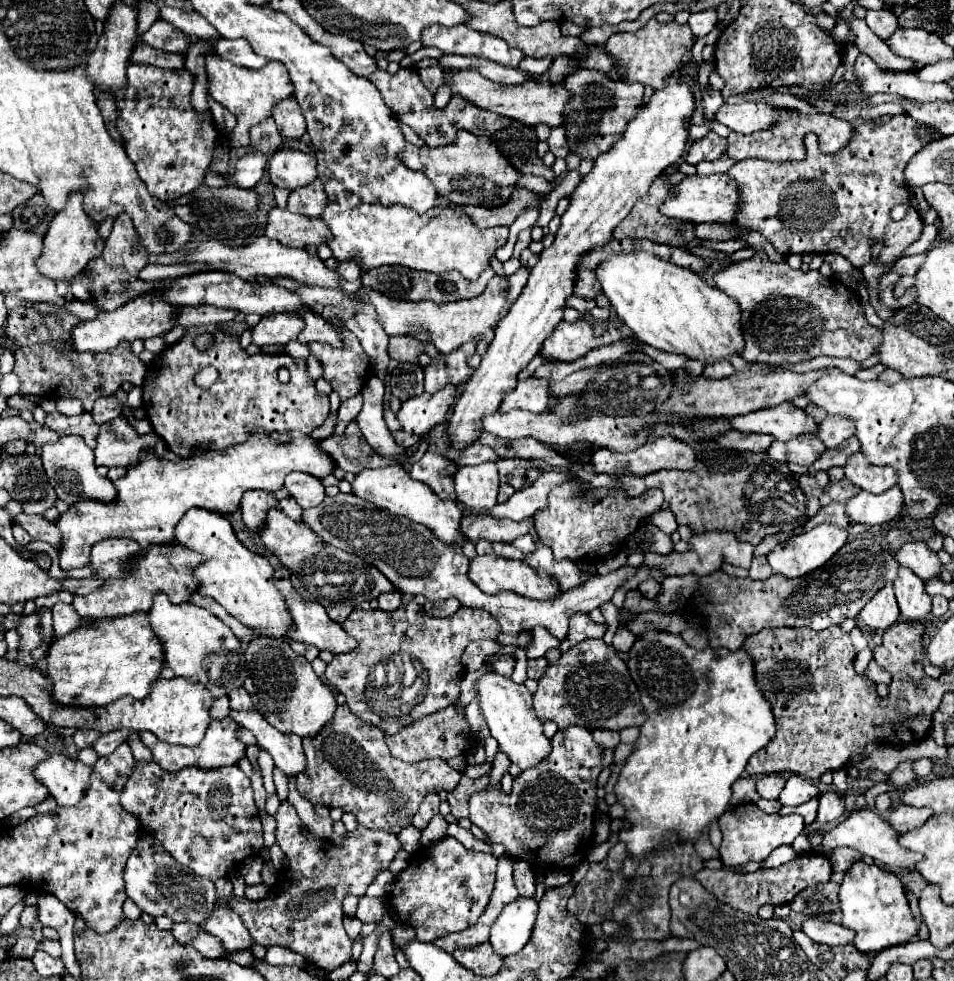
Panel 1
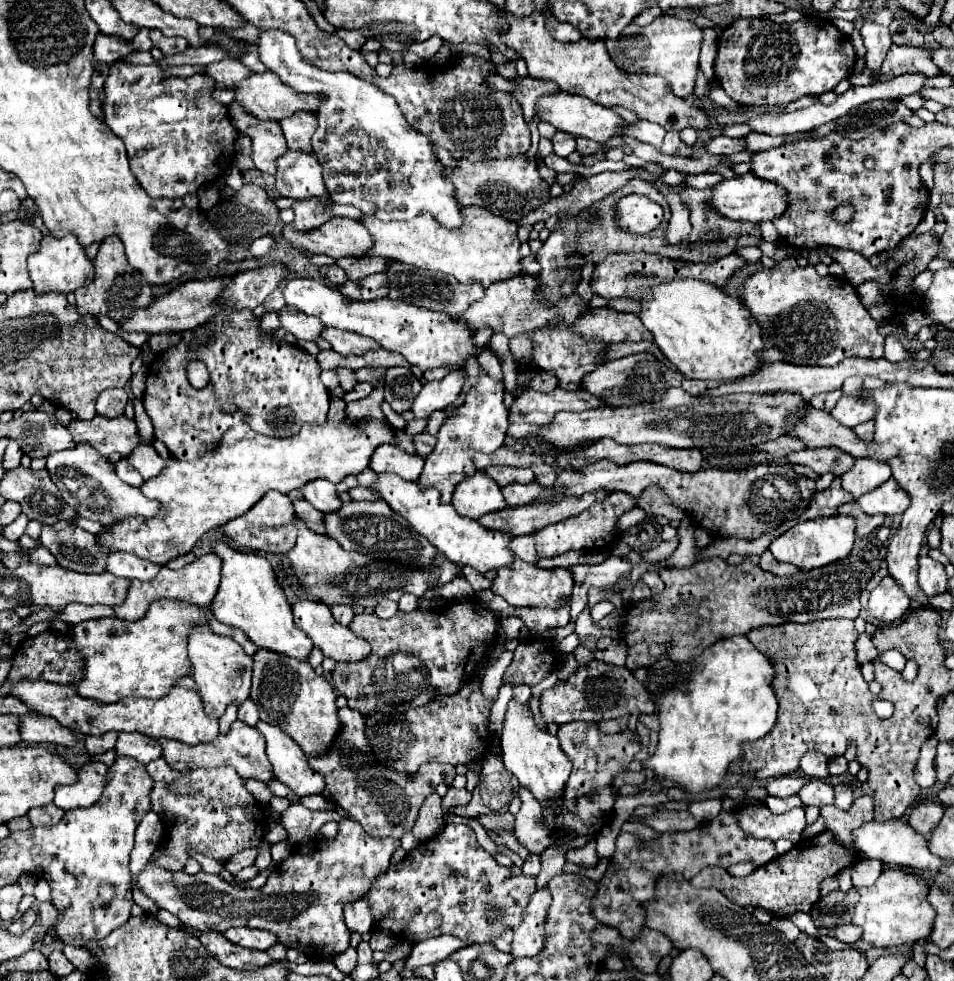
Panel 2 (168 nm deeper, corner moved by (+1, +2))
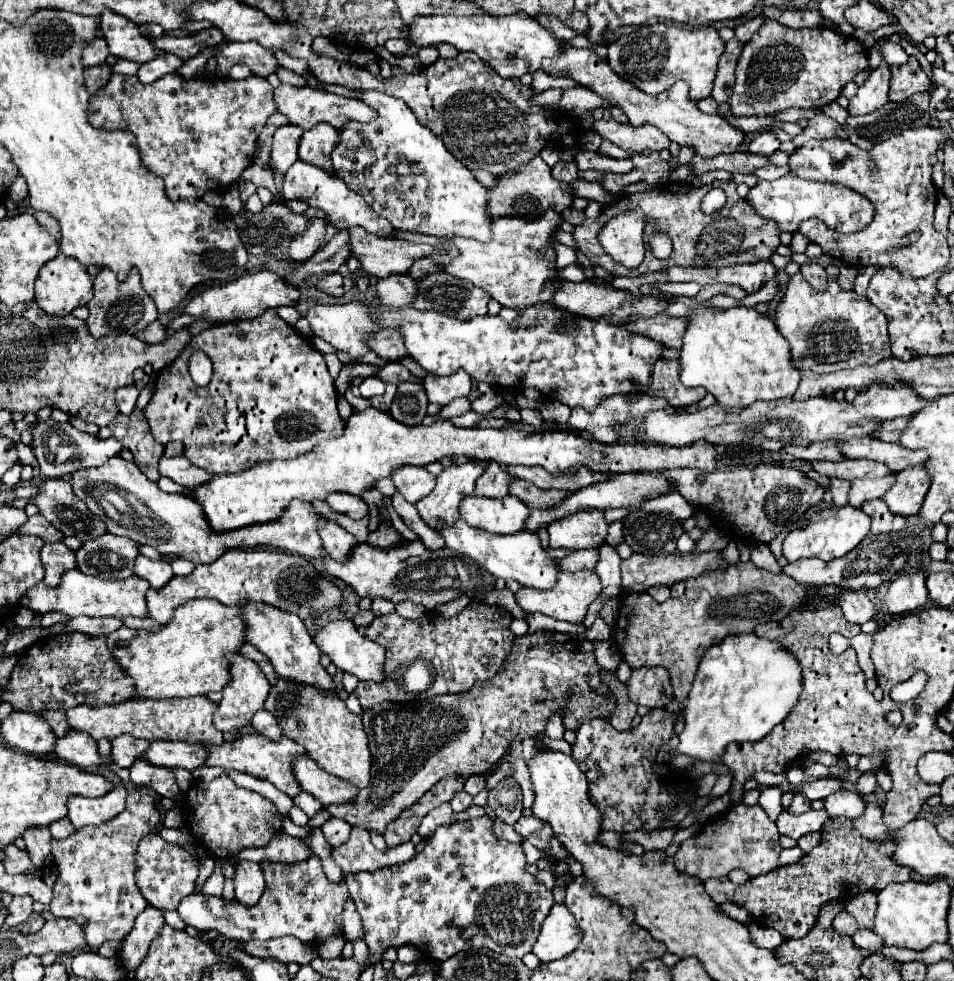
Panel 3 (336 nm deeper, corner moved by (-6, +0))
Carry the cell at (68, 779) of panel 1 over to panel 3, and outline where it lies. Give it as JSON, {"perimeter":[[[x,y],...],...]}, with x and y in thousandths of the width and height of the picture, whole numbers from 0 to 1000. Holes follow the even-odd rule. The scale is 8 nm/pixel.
{"perimeter":[[[129,800],[118,802],[118,806],[114,806],[104,814],[74,812],[72,837],[79,841],[79,845],[87,845],[91,841],[106,841],[123,833],[131,825],[131,812],[133,812],[133,806]]]}

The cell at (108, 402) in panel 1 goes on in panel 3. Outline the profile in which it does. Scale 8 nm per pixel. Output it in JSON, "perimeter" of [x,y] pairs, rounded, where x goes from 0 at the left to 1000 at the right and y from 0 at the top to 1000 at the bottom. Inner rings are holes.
{"perimeter":[[[135,392],[135,394],[129,394],[123,399],[123,415],[129,423],[137,423],[137,419],[144,411],[144,403],[146,403],[146,397],[142,392]]]}

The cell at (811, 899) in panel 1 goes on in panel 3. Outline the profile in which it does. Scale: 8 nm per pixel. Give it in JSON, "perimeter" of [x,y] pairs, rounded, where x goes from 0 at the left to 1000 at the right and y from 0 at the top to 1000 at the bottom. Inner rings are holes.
{"perimeter":[[[909,908],[896,916],[890,916],[886,920],[886,927],[888,931],[892,931],[900,945],[907,945],[907,947],[915,947],[917,945],[917,929],[919,929],[919,912]]]}

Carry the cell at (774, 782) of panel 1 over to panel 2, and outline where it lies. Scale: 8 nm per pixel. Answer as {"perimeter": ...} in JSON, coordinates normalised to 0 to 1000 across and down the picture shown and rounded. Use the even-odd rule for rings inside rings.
{"perimeter":[[[841,790],[813,792],[803,796],[803,806],[811,812],[828,812],[834,808],[834,804],[839,804],[839,800],[843,800],[843,796],[847,796],[847,792],[841,792]]]}

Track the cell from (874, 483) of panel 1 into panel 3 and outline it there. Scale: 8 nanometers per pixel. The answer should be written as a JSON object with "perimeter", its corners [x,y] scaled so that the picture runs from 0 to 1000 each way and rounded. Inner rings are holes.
{"perimeter":[[[930,484],[923,488],[896,488],[890,501],[890,515],[903,517],[907,511],[926,507],[938,494],[938,484]]]}

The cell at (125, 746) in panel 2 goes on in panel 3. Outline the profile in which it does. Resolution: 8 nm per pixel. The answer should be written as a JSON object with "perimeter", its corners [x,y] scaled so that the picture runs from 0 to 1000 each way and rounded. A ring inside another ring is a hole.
{"perimeter":[[[162,755],[154,764],[152,776],[179,782],[179,784],[196,784],[204,786],[217,774],[217,764],[209,757],[196,759],[192,755]]]}

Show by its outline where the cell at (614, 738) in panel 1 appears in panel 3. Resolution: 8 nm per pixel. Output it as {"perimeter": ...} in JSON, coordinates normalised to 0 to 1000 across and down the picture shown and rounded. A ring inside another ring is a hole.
{"perimeter":[[[631,682],[630,693],[636,696],[647,714],[647,723],[645,723],[645,729],[640,731],[640,739],[643,739],[645,743],[649,743],[649,745],[659,743],[664,731],[668,729],[668,719],[659,713],[655,699],[645,688]]]}

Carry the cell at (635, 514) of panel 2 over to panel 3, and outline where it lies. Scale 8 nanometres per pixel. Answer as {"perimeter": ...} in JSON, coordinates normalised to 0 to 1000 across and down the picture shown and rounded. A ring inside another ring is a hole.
{"perimeter":[[[645,531],[645,533],[640,533],[640,535],[638,535],[634,551],[636,551],[638,556],[643,556],[643,558],[645,558],[645,556],[649,556],[649,554],[653,551],[653,531]]]}

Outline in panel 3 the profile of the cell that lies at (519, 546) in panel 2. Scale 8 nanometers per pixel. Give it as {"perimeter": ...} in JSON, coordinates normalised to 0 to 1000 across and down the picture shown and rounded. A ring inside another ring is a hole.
{"perimeter":[[[607,560],[607,562],[601,562],[596,568],[588,570],[588,578],[592,582],[611,582],[611,580],[624,580],[626,578],[626,572],[628,572],[628,560]]]}

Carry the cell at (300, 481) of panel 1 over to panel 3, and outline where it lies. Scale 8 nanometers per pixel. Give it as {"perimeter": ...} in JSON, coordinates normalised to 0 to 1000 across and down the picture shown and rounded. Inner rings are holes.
{"perimeter":[[[351,503],[351,505],[343,507],[343,513],[347,515],[349,521],[360,523],[360,525],[372,529],[372,531],[385,527],[385,523],[387,523],[387,515],[374,505],[355,505],[355,503]]]}

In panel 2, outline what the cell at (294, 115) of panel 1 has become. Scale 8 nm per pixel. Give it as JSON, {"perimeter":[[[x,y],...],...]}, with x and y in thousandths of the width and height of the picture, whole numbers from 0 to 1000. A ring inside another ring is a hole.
{"perimeter":[[[310,113],[308,117],[294,123],[298,140],[302,144],[302,152],[314,152],[327,156],[325,142],[331,134],[331,119],[323,113]]]}

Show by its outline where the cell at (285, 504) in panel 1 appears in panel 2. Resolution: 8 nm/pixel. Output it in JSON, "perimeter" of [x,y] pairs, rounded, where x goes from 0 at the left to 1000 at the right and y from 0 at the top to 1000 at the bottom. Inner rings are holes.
{"perimeter":[[[310,509],[310,511],[306,511],[306,517],[308,517],[308,521],[310,521],[310,527],[317,529],[329,543],[340,543],[338,523],[331,521],[327,515],[323,515],[323,511]]]}

